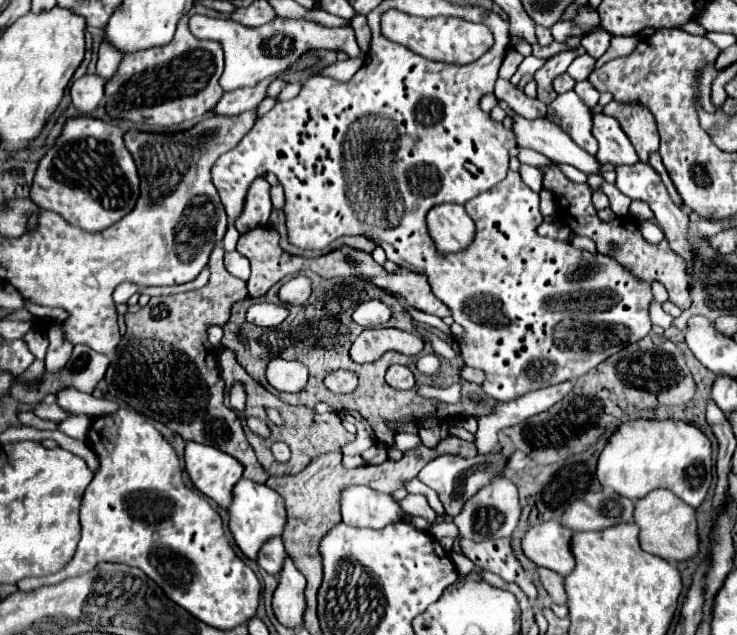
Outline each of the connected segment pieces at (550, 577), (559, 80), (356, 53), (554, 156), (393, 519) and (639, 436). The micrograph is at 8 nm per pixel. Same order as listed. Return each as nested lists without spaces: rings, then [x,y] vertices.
[[[539,567],[539,577],[541,577],[543,587],[545,587],[547,593],[551,595],[553,603],[565,605],[565,603],[567,603],[567,593],[565,593],[565,589],[563,589],[563,577],[557,575],[555,571],[545,569],[545,567]]]
[[[567,73],[561,74],[553,81],[553,88],[557,94],[563,94],[574,88],[576,81]]]
[[[193,15],[189,21],[191,33],[195,33],[199,39],[213,39],[223,45],[225,51],[225,71],[219,79],[223,91],[233,91],[241,87],[253,87],[259,81],[285,71],[289,65],[293,65],[303,53],[311,49],[333,49],[333,51],[345,51],[349,57],[363,57],[355,33],[349,27],[329,29],[315,21],[305,19],[273,19],[269,25],[247,29],[235,21],[227,19],[211,19],[205,15]]]
[[[499,101],[499,105],[507,111],[509,117],[515,119],[515,127],[513,127],[513,131],[515,131],[515,135],[517,135],[517,143],[519,143],[519,147],[533,149],[533,151],[537,151],[537,153],[549,157],[549,159],[555,161],[555,163],[567,163],[567,165],[573,165],[573,167],[577,167],[579,171],[583,171],[583,173],[587,173],[587,175],[595,173],[595,175],[601,175],[605,181],[615,183],[615,171],[603,171],[603,165],[597,161],[597,157],[585,153],[579,145],[573,145],[573,139],[571,139],[571,137],[569,137],[559,125],[555,125],[555,123],[549,121],[547,117],[541,117],[541,119],[529,121],[529,119],[525,119],[525,117],[519,117],[515,111],[511,111],[511,107],[505,105],[503,101]]]
[[[349,487],[341,495],[341,517],[345,525],[351,527],[367,527],[367,529],[383,529],[385,525],[403,521],[413,523],[417,529],[429,529],[429,523],[419,517],[407,515],[393,495],[377,493],[371,487]]]
[[[675,419],[627,421],[605,445],[597,463],[597,477],[603,487],[611,487],[615,493],[633,501],[663,487],[697,509],[713,483],[711,441],[695,425]]]

